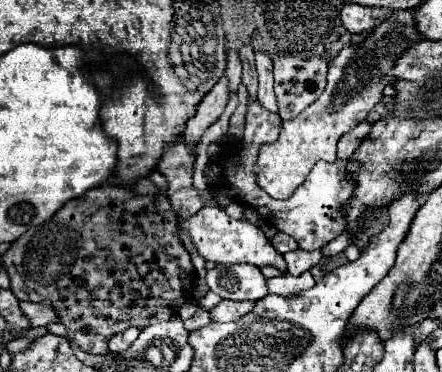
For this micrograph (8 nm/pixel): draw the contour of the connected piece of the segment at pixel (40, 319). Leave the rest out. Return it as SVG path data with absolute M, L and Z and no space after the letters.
M25 302L25 316L33 326L45 326L51 320L57 320L57 314L53 312L51 306L33 304L33 302Z

